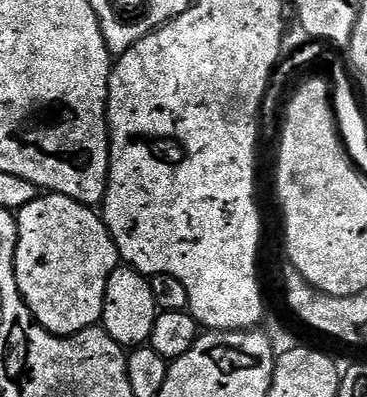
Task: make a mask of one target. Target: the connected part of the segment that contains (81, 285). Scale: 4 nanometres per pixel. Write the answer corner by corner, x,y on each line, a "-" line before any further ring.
47,193
36,197
35,201
24,209
18,210
17,220
17,287
35,320
57,337
74,337
81,331
96,328
103,319
107,280
121,265
119,252
102,216
92,206
82,205
80,201
74,201
60,193

